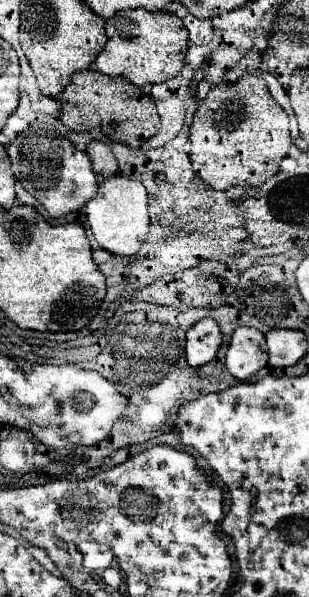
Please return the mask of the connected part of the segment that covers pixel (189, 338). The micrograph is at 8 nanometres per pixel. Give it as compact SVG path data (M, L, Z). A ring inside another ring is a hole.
M202 319L186 333L186 361L190 367L202 367L212 361L222 345L222 331L214 319Z

